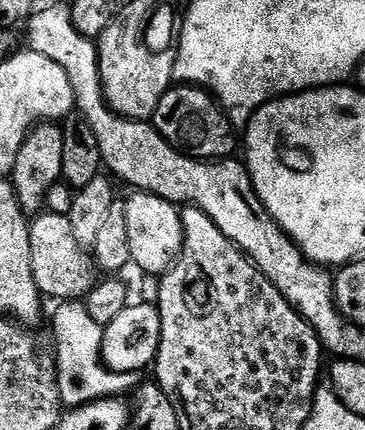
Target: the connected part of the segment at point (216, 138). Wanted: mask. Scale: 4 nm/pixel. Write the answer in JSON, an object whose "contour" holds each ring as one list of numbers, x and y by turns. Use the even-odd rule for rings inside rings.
{"contour":[[176,83,168,88,161,102,157,102,153,123,161,138,194,160,222,160,230,157,234,153,231,151,237,148,237,132,232,128,227,113,206,88,197,88,193,84]]}

